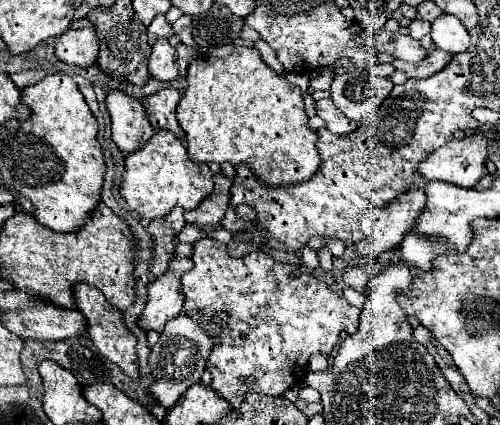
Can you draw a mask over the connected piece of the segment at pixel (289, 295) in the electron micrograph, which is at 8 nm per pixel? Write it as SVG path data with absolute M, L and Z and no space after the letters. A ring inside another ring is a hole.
M203 237L195 241L193 263L195 267L181 277L181 285L185 293L185 309L187 311L201 309L205 315L217 315L219 311L227 311L231 317L225 329L215 327L213 321L209 323L211 335L219 337L219 345L213 347L209 359L209 369L213 377L211 383L213 389L219 395L223 395L223 399L227 399L233 409L237 409L243 403L243 393L247 391L279 397L289 387L303 385L307 373L307 359L319 351L329 355L341 341L343 333L351 335L357 329L361 309L349 305L343 297L335 295L323 281L319 281L317 277L305 271L299 277L291 279L289 273L295 269L295 265L281 263L263 251L253 251L245 257L233 259L227 253L225 243L219 243L211 237ZM239 377L255 377L257 383L247 385L247 389L243 389L245 385L239 381Z

